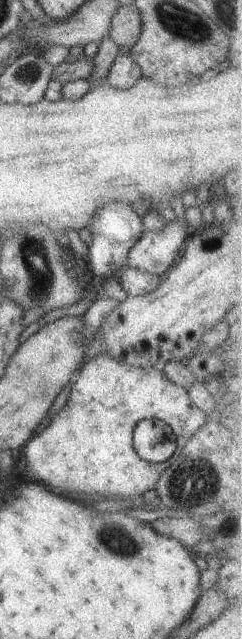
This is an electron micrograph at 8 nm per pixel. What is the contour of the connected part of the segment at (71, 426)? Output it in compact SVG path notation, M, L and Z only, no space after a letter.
M101 351L77 371L65 404L57 413L52 414L51 421L40 433L34 434L22 446L19 458L24 460L24 471L30 479L46 485L56 494L130 500L142 496L144 491L154 489L160 473L168 467L168 462L148 463L134 451L134 425L148 418L159 419L172 429L176 437L175 454L184 449L188 439L207 421L206 413L190 401L185 387L170 382L163 370L132 367L124 361L118 361L116 357L110 357L106 351Z

